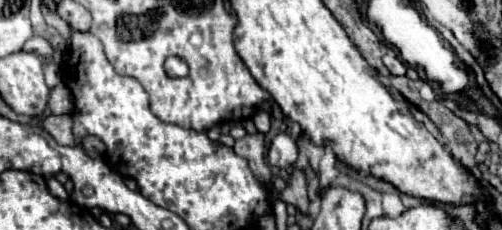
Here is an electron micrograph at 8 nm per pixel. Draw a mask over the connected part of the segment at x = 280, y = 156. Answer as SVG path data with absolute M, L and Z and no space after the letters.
M285 132L277 134L271 140L271 146L269 146L269 152L267 152L269 166L289 168L289 166L295 164L295 160L297 160L297 144L293 142L293 138L287 136Z

